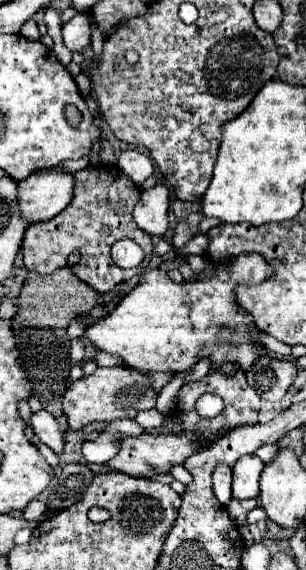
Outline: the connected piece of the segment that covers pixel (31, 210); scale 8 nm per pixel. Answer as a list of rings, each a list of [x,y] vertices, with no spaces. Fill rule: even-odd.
[[[32,173],[18,183],[20,215],[28,225],[54,219],[72,199],[72,175],[70,173]]]

